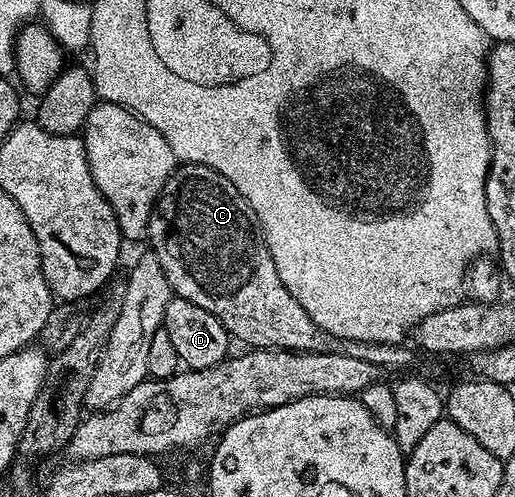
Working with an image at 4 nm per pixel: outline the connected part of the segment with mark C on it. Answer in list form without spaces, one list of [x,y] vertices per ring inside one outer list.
[[[180,164],[174,169],[155,201],[146,240],[151,241],[150,252],[157,255],[161,271],[165,271],[165,279],[169,279],[172,294],[189,299],[189,303],[197,303],[197,307],[205,307],[209,315],[217,315],[232,338],[236,342],[244,341],[247,344],[244,346],[251,349],[290,349],[296,353],[340,353],[350,355],[352,359],[365,359],[365,363],[395,369],[405,369],[419,361],[420,354],[407,343],[382,345],[368,341],[343,341],[318,329],[313,319],[309,319],[305,307],[301,307],[285,283],[281,283],[281,275],[277,275],[277,267],[263,240],[259,221],[241,191],[237,191],[225,175],[207,165]]]

